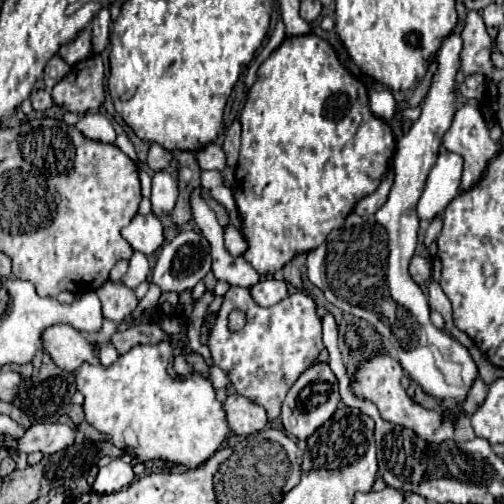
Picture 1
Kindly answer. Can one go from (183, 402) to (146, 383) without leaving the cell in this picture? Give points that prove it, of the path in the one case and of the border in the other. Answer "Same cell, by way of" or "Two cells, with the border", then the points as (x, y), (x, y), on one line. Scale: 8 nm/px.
Same cell, by way of (165, 389)

